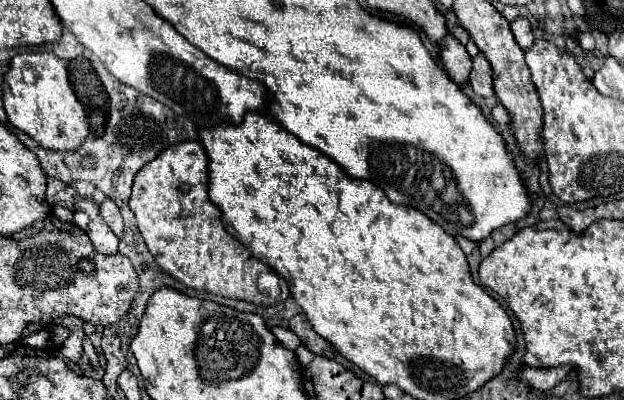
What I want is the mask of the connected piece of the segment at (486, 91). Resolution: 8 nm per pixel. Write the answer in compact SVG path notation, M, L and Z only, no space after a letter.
M477 54L473 58L473 70L471 70L471 88L477 96L491 98L493 96L493 86L491 86L491 66L483 54Z

